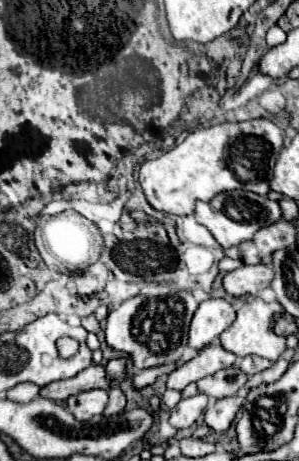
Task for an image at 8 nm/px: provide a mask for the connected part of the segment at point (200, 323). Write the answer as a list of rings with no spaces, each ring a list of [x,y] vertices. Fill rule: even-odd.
[[[225,299],[201,301],[189,327],[189,347],[201,349],[207,343],[213,343],[233,321],[235,309],[229,301]]]

